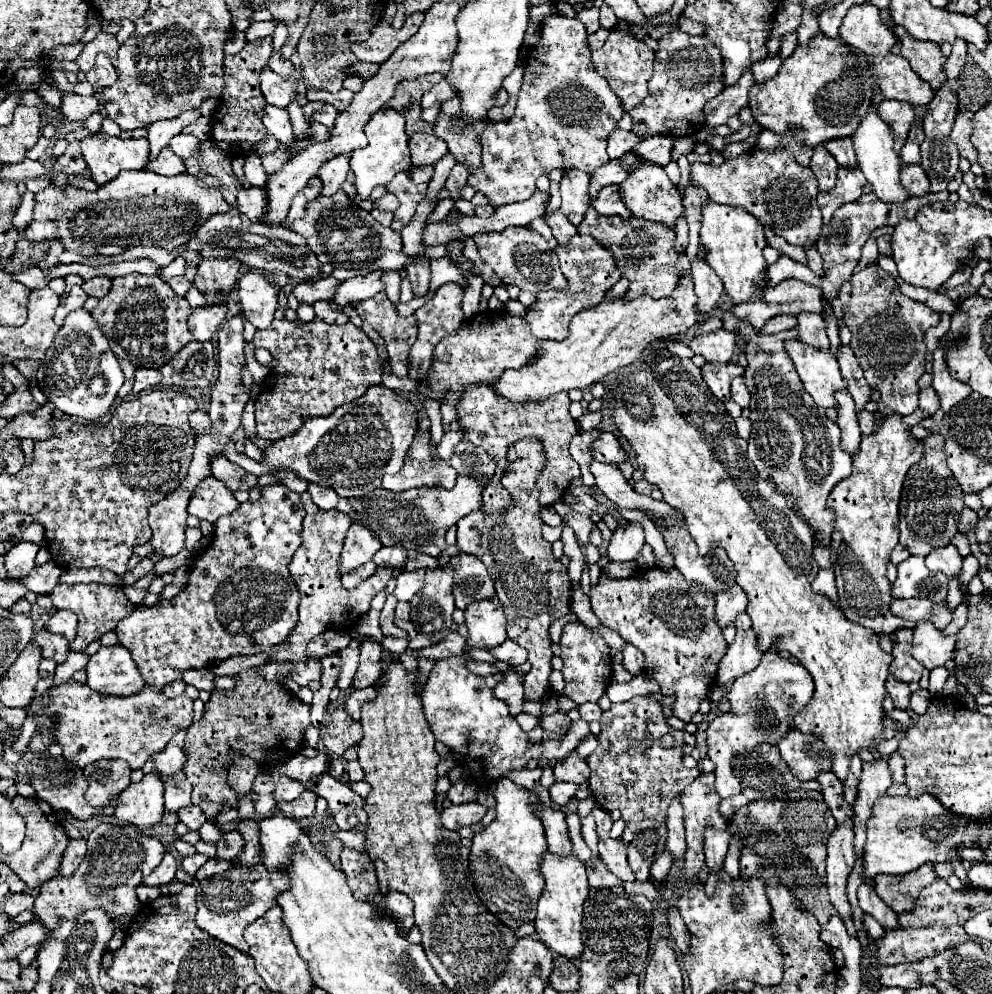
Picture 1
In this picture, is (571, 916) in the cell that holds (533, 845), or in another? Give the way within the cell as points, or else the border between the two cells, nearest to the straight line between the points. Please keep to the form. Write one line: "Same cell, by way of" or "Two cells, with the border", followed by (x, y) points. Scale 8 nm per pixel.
Two cells, with the border (534, 922), (538, 899), (545, 885), (545, 879), (541, 872), (541, 860), (548, 852)

